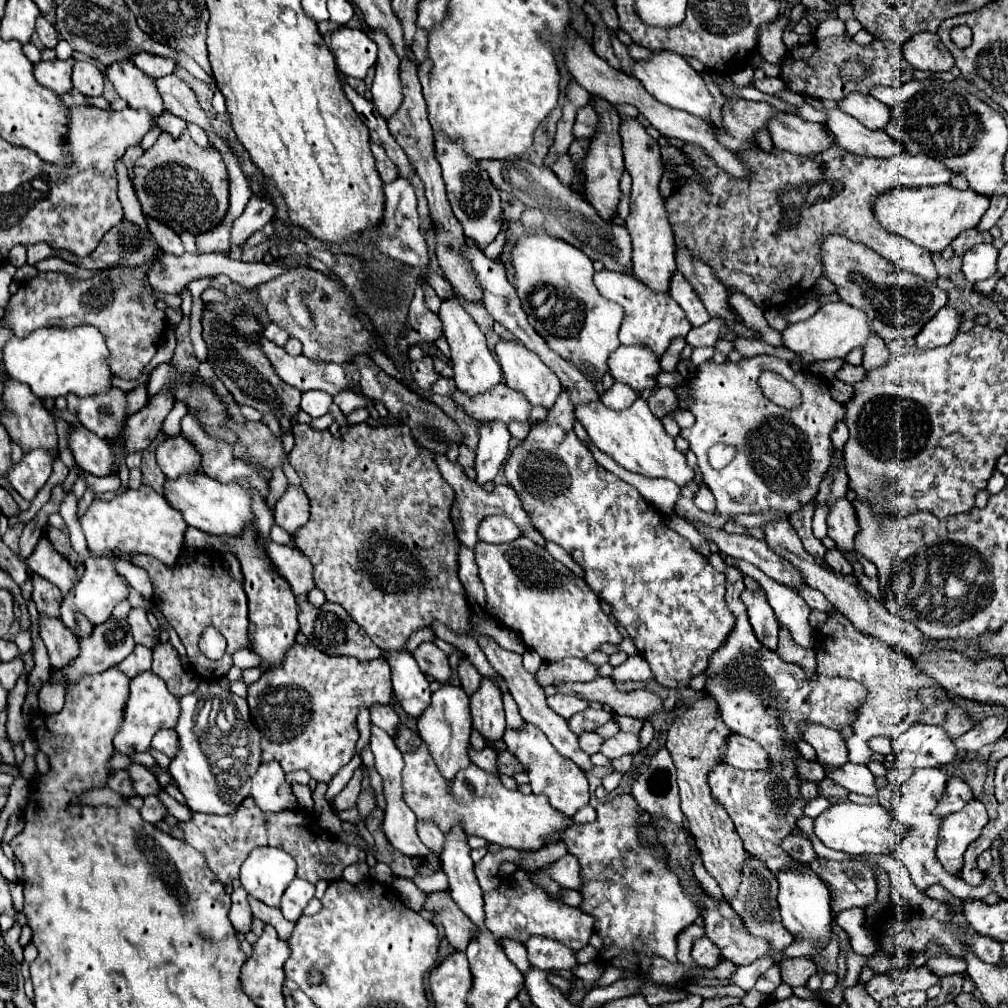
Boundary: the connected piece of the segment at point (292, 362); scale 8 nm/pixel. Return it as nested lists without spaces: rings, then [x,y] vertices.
[[[258,336],[256,342],[270,360],[276,374],[286,384],[298,388],[300,392],[322,390],[334,396],[340,390],[346,390],[348,382],[352,382],[352,378],[346,374],[346,370],[340,364],[318,364],[304,356],[290,356],[286,354],[284,348],[276,346],[264,336]]]

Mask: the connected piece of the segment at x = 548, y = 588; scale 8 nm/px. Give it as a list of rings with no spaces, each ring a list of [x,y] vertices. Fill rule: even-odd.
[[[520,536],[508,544],[486,544],[478,542],[476,546],[476,564],[478,576],[486,590],[486,602],[492,610],[492,616],[520,634],[526,648],[536,650],[546,662],[560,662],[568,656],[586,658],[588,654],[596,652],[602,644],[620,644],[622,634],[610,622],[610,618],[600,608],[600,598],[590,590],[590,586],[570,572],[562,562],[554,560],[542,546],[532,542],[526,536]]]

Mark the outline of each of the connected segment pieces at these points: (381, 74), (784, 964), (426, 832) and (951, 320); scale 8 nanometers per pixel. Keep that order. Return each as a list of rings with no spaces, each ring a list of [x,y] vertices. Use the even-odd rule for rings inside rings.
[[[368,30],[370,38],[378,44],[378,62],[376,74],[372,80],[372,102],[376,110],[388,120],[396,114],[402,104],[402,82],[400,82],[400,62],[392,50],[392,42],[384,38],[384,34],[376,34],[376,30]]]
[[[806,956],[784,958],[778,966],[782,970],[782,982],[786,982],[792,988],[794,986],[804,986],[810,976],[818,974],[816,964],[810,958],[806,958]]]
[[[418,822],[418,834],[420,834],[420,840],[440,858],[442,850],[444,850],[444,834],[432,824],[432,822]]]
[[[944,306],[936,314],[936,318],[932,318],[928,326],[924,326],[924,330],[920,330],[920,334],[914,338],[916,348],[928,350],[928,348],[948,344],[958,332],[958,326],[960,326],[960,314],[954,308]]]

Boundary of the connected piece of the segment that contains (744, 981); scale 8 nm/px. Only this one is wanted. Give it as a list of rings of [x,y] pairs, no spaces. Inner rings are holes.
[[[768,956],[768,958],[762,958],[760,962],[752,962],[750,966],[738,966],[736,972],[726,980],[730,984],[736,984],[736,986],[744,988],[744,990],[752,990],[756,980],[758,980],[758,976],[764,974],[772,964],[774,964],[774,960],[772,960],[772,956]]]

